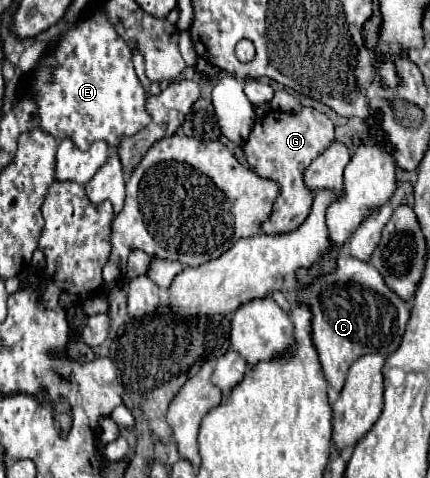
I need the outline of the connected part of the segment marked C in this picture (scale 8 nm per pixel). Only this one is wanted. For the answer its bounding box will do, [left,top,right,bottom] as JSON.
[298,253,410,391]

